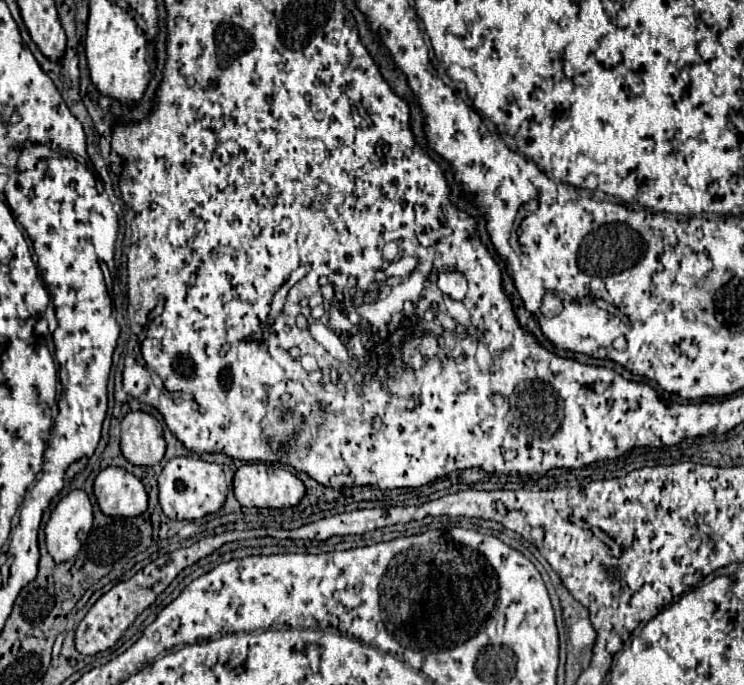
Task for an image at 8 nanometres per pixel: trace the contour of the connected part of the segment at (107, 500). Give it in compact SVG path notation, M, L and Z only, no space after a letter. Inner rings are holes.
M121 467L103 469L93 485L99 509L109 517L137 517L147 509L143 483Z

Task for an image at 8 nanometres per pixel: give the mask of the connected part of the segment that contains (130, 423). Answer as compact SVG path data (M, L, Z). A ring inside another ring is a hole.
M131 411L121 421L123 457L141 467L157 465L165 455L165 439L161 423L143 411Z

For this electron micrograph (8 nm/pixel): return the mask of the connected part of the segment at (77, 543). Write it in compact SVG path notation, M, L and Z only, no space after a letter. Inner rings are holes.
M77 489L63 497L45 527L47 551L57 563L77 555L93 525L93 507L85 491Z

